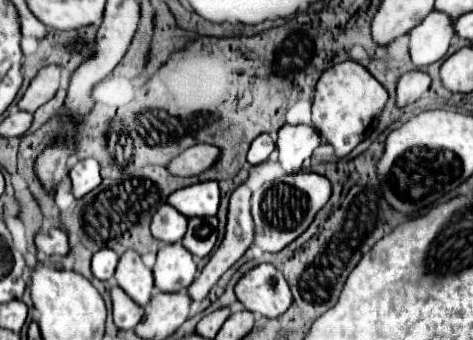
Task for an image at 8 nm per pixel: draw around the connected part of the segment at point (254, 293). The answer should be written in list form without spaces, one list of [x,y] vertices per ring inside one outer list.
[[[258,264],[248,270],[234,288],[236,298],[246,310],[258,312],[266,318],[276,318],[284,314],[292,304],[290,288],[280,270],[272,264]]]

